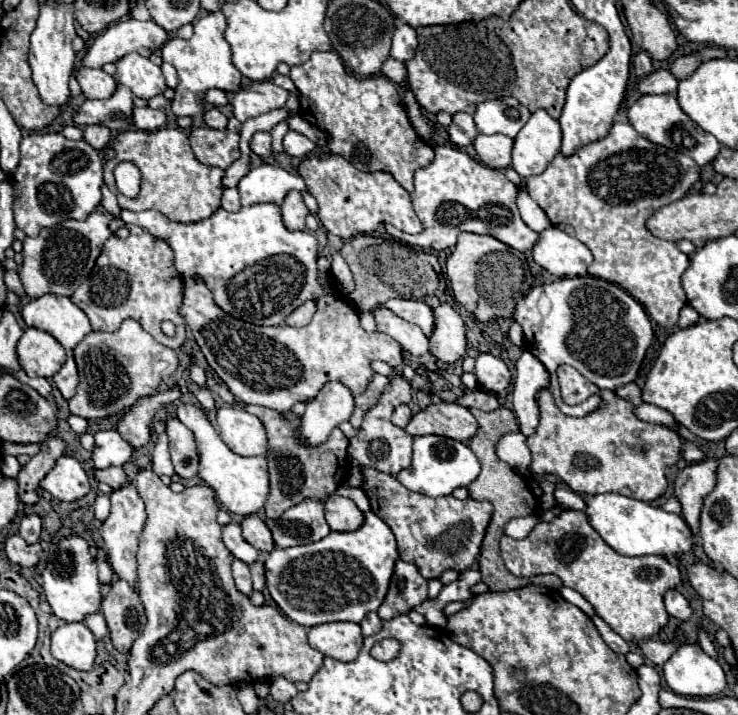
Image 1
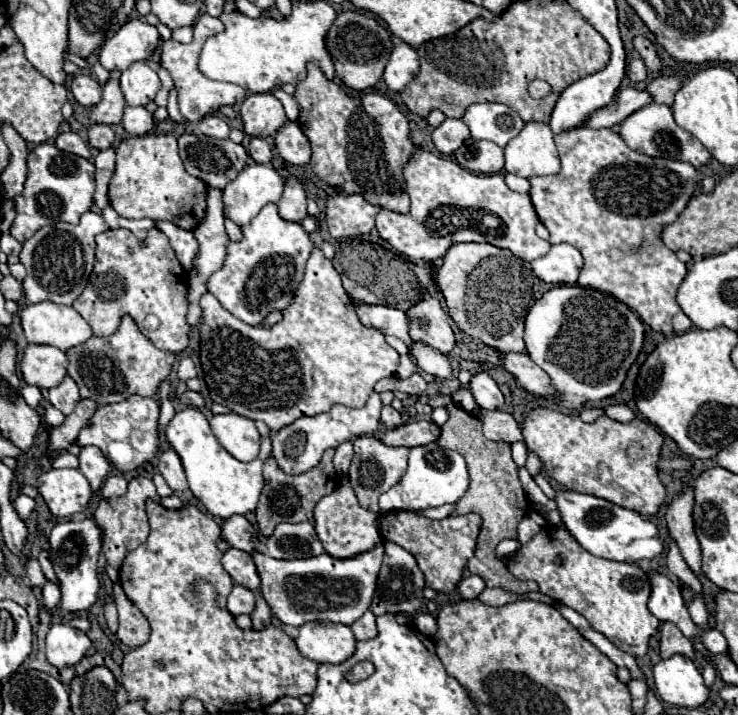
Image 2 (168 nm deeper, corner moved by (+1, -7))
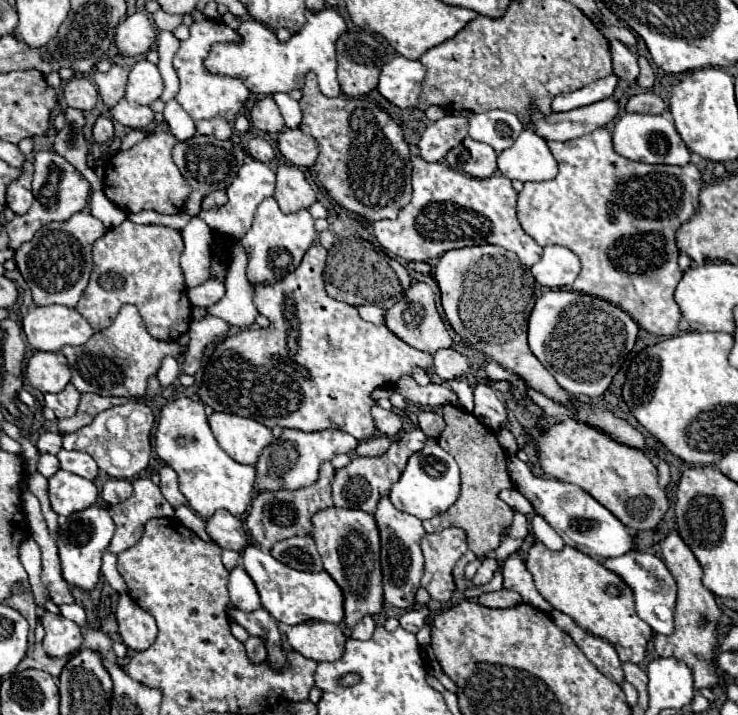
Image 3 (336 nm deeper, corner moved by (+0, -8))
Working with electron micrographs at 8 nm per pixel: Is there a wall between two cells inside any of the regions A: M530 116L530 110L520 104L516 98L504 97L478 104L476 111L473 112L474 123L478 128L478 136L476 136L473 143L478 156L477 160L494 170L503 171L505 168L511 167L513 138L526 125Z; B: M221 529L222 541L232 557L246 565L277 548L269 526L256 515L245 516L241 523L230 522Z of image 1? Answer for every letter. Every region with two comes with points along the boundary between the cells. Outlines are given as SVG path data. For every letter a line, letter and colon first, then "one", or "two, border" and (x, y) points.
A: two, border (478, 133), (502, 133), (512, 138)
B: two, border (240, 523), (241, 535), (263, 554)

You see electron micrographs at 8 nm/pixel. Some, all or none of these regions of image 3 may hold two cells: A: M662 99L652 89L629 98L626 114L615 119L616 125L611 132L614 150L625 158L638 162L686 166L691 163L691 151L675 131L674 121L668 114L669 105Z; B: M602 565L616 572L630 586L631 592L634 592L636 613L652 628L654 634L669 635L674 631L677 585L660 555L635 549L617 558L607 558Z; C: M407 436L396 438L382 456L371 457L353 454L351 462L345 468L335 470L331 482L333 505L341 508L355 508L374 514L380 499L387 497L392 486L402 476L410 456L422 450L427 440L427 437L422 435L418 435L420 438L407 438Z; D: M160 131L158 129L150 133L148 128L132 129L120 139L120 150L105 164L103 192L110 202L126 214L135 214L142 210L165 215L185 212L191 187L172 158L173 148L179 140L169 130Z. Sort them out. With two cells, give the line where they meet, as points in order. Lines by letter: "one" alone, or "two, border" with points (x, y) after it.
A: two, border (627, 112), (647, 113), (667, 113)
B: one
C: one
D: two, border (151, 134), (134, 144), (118, 152)

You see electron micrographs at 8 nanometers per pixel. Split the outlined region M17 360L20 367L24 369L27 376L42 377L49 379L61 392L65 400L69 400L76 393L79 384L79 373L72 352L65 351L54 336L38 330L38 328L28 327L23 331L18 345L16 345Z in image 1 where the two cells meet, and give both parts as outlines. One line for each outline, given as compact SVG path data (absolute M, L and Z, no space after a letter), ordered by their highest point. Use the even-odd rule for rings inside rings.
M28 327L16 345L16 355L27 376L50 380L66 362L68 352L48 332Z
M68 352L66 362L54 376L51 376L50 381L61 392L65 400L69 400L74 396L79 384L79 373L72 352Z

